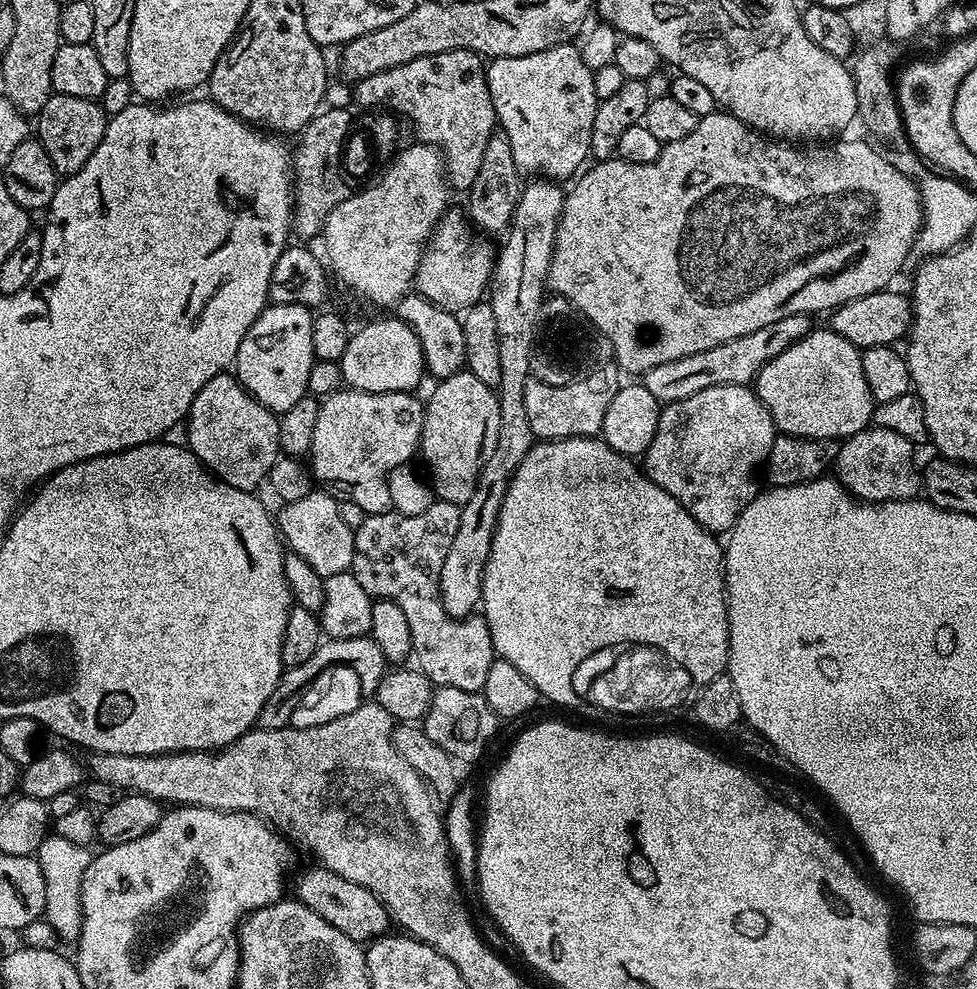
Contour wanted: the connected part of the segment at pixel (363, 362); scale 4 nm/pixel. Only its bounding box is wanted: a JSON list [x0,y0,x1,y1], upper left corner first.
[338,318,426,392]

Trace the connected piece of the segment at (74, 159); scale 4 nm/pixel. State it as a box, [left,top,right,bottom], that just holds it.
[34,94,109,177]

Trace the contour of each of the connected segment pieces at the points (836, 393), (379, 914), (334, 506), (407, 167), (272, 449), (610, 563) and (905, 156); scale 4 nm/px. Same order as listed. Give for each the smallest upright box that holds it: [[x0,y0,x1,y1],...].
[[754,326,874,442],[295,866,390,942],[278,490,354,576],[322,142,450,309],[186,372,281,492],[480,436,730,708],[850,38,926,178]]

